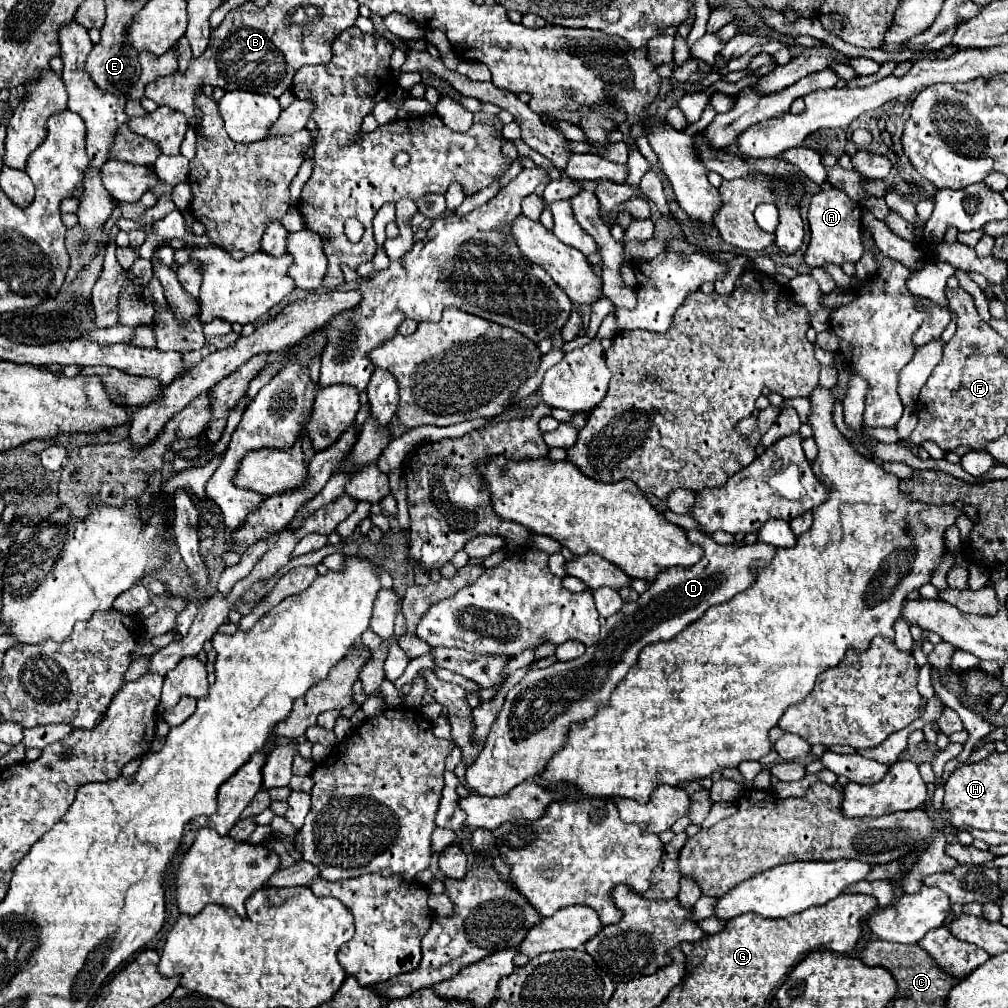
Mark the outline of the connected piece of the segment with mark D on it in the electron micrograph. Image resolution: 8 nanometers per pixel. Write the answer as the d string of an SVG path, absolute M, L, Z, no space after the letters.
M686 530L692 544L704 550L700 562L690 568L668 568L658 574L650 590L638 602L626 602L616 614L606 618L600 640L586 648L584 656L556 662L544 670L530 670L508 694L498 712L486 746L466 770L466 782L482 796L502 796L526 778L540 774L548 760L562 750L572 724L592 718L610 700L616 684L624 680L628 668L638 660L646 644L672 640L688 624L698 620L710 606L728 602L754 582L754 562L770 560L774 546L756 542L752 546L720 546L700 530Z

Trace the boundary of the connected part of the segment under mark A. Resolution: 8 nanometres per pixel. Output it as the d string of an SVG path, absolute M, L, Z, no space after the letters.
M830 188L828 192L818 192L812 196L808 224L810 224L810 244L804 254L804 260L810 268L824 264L844 264L858 262L862 256L860 246L860 204L852 202L848 194L838 188Z

